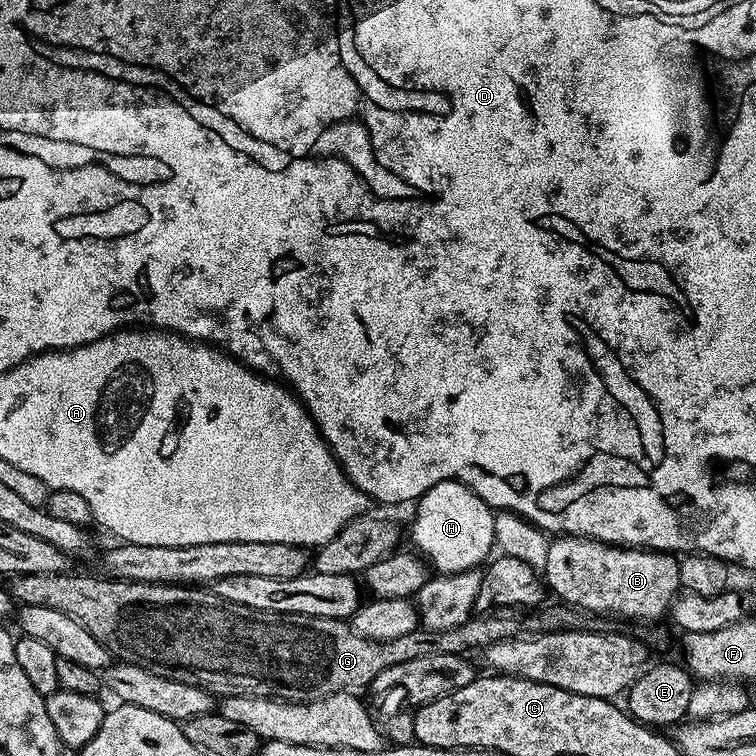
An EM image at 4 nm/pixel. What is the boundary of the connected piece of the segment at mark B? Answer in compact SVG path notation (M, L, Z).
M561 535L549 543L542 576L546 581L547 591L557 601L578 608L585 614L591 614L597 618L625 616L628 620L660 622L663 616L665 619L669 615L672 602L682 588L679 582L679 564L679 559L671 552L653 552L642 548L613 546L582 536Z

